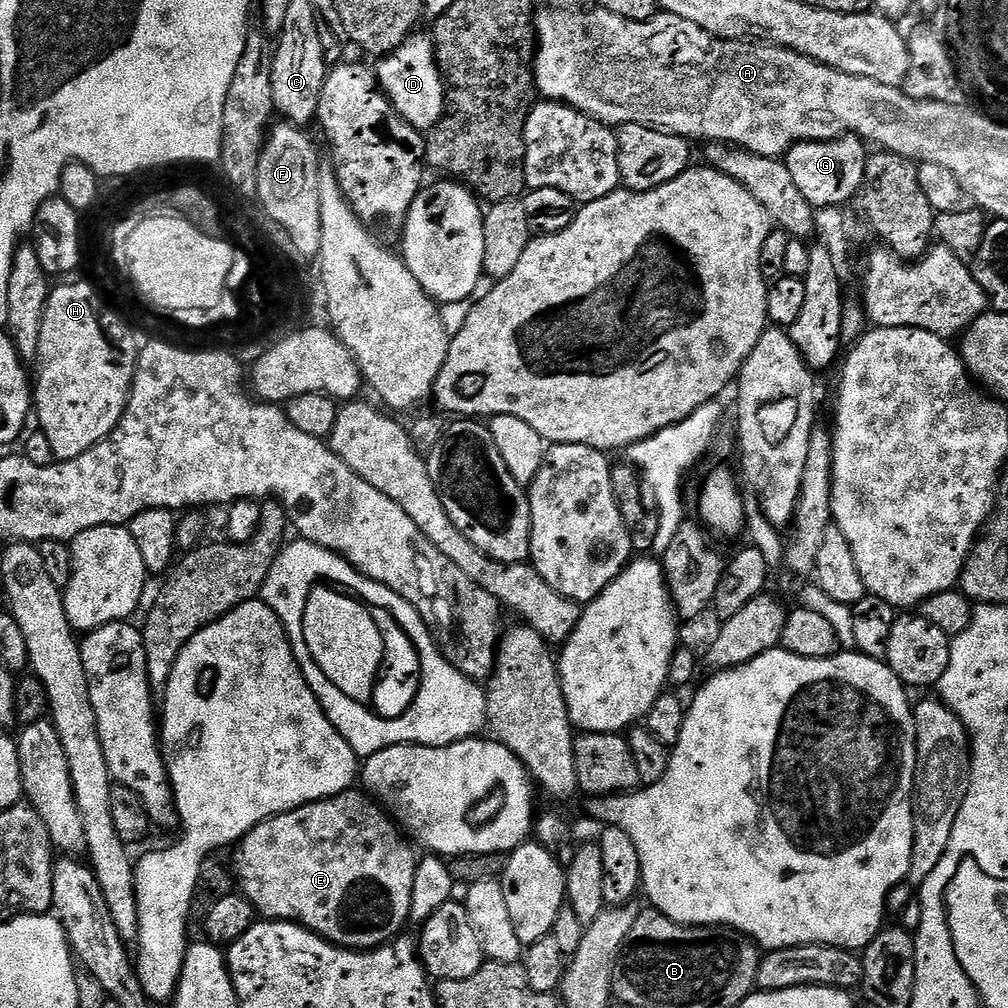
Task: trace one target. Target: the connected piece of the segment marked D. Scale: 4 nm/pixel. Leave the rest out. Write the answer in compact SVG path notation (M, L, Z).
M413 34L406 43L398 46L388 55L375 61L376 82L381 92L394 105L398 115L414 126L422 134L427 134L436 127L436 123L444 116L446 85L440 75L440 65L436 62L436 46L431 35Z

